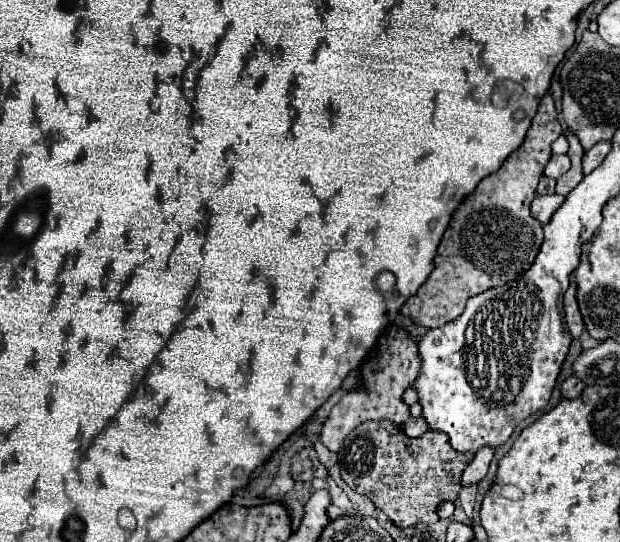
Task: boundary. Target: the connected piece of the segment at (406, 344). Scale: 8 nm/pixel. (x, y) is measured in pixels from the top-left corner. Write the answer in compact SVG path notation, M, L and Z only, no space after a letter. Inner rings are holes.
M388 327L382 333L382 337L378 339L376 353L360 367L360 375L364 381L362 387L346 393L340 399L340 403L332 407L332 413L322 427L320 441L328 449L334 451L342 445L342 441L346 439L350 429L354 429L354 425L360 425L362 421L390 419L392 423L402 425L406 419L410 419L410 411L408 411L408 405L402 401L402 393L404 393L404 389L408 389L414 383L414 377L418 373L418 365L420 365L420 361L418 361L416 341L406 331L400 331L396 327Z

